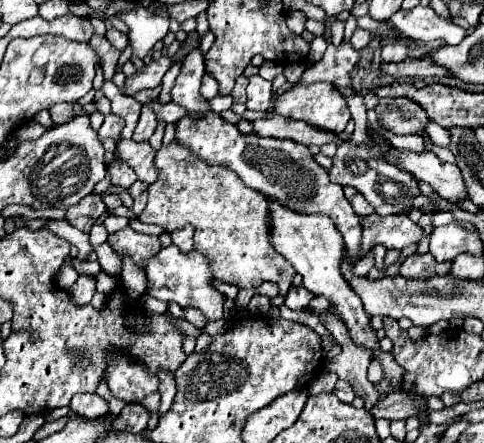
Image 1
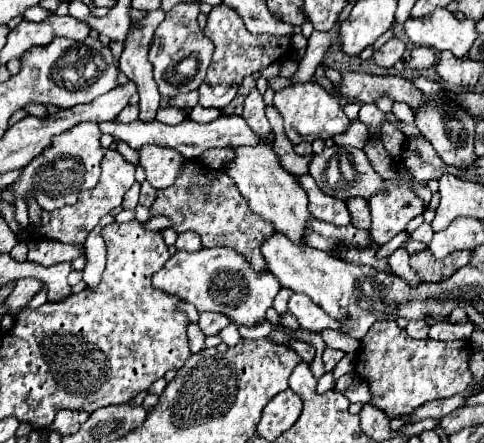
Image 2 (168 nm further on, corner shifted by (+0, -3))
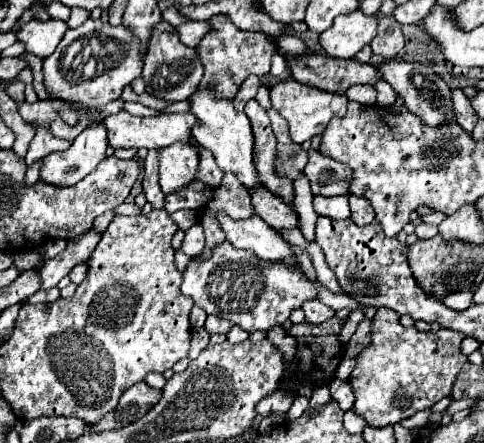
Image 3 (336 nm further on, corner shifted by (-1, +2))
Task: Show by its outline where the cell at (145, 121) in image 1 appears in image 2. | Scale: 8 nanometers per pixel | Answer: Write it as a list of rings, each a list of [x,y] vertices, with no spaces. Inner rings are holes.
[[[157,8],[157,10],[145,12],[145,16],[139,22],[131,22],[125,44],[123,44],[123,54],[119,58],[121,72],[127,78],[131,78],[131,82],[137,84],[137,94],[141,98],[139,120],[155,120],[155,112],[161,100],[147,54],[149,54],[153,32],[163,18],[165,18],[165,12]]]

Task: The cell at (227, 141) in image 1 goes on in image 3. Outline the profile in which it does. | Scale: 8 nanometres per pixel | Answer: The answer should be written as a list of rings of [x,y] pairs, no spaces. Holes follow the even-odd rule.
[[[314,197],[314,211],[318,215],[326,215],[330,219],[346,219],[350,217],[348,197]]]

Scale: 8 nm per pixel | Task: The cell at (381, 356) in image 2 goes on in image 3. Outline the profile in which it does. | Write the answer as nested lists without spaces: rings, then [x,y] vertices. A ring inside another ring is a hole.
[[[386,307],[376,309],[370,345],[360,351],[350,375],[350,385],[356,395],[354,411],[372,427],[396,425],[400,419],[412,417],[414,413],[448,397],[458,371],[466,363],[466,355],[460,351],[460,343],[464,339],[460,331],[442,327],[438,333],[422,333],[416,327],[400,325],[398,319],[400,315],[396,311]]]

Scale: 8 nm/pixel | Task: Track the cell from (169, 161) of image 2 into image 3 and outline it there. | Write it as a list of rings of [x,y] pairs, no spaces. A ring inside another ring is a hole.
[[[174,143],[158,149],[160,159],[160,187],[172,193],[194,181],[198,169],[198,149],[188,143]]]

